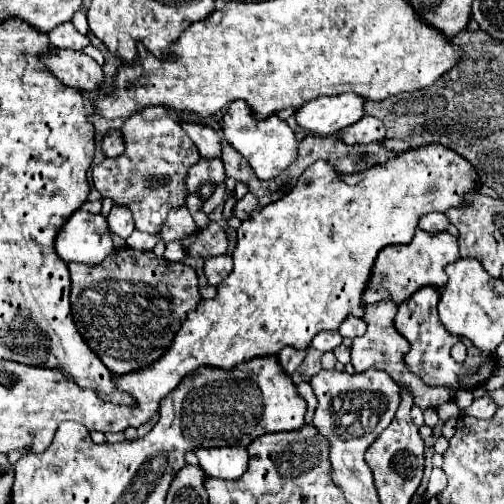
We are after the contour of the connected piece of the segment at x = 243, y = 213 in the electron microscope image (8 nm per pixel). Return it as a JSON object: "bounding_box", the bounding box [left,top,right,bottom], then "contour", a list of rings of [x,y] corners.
{"bounding_box":[234,193,258,221],"contour":[[[246,193],[236,205],[234,205],[234,217],[238,217],[240,221],[248,219],[250,213],[258,207],[258,199],[252,197],[252,193]]]}

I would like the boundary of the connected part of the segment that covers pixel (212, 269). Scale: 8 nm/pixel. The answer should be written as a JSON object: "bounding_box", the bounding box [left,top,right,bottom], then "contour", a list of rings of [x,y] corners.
{"bounding_box":[204,255,232,285],"contour":[[[218,255],[218,257],[210,257],[204,261],[204,275],[210,285],[220,285],[230,271],[232,271],[230,255]]]}

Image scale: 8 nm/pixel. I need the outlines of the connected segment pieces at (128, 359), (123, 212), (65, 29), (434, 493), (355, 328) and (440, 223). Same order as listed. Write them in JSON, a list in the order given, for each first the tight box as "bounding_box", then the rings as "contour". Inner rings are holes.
[{"bounding_box":[68,247,200,375],"contour":[[[124,247],[100,265],[68,263],[68,269],[76,329],[114,375],[142,369],[162,357],[192,305],[200,303],[196,271],[184,263],[156,259],[152,251]]]},{"bounding_box":[108,205,134,239],"contour":[[[114,205],[110,215],[108,215],[108,225],[110,225],[114,235],[118,235],[122,239],[128,239],[132,235],[132,231],[134,231],[134,221],[132,221],[130,209]]]},{"bounding_box":[48,21,90,51],"contour":[[[70,21],[48,31],[48,39],[50,39],[52,47],[66,47],[66,49],[74,49],[74,51],[82,51],[90,43],[90,39],[86,35],[78,33]]]},{"bounding_box":[426,469,446,497],"contour":[[[432,469],[430,475],[430,483],[426,489],[426,497],[438,497],[438,493],[442,493],[442,489],[446,487],[446,473],[442,469]]]},{"bounding_box":[340,317,366,339],"contour":[[[346,317],[346,321],[340,325],[340,335],[344,339],[354,339],[354,337],[360,337],[364,331],[366,331],[366,323],[360,319],[360,317]]]},{"bounding_box":[418,213,450,233],"contour":[[[430,213],[430,215],[422,215],[418,219],[418,227],[426,233],[440,233],[446,231],[446,227],[450,225],[450,221],[446,219],[444,213]]]}]

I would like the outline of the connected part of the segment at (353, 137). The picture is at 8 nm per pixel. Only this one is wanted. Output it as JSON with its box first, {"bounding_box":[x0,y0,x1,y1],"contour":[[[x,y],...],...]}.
{"bounding_box":[338,115,384,145],"contour":[[[364,115],[354,125],[342,129],[342,133],[338,133],[338,139],[342,139],[346,145],[366,145],[372,141],[384,141],[384,125],[376,117]]]}

